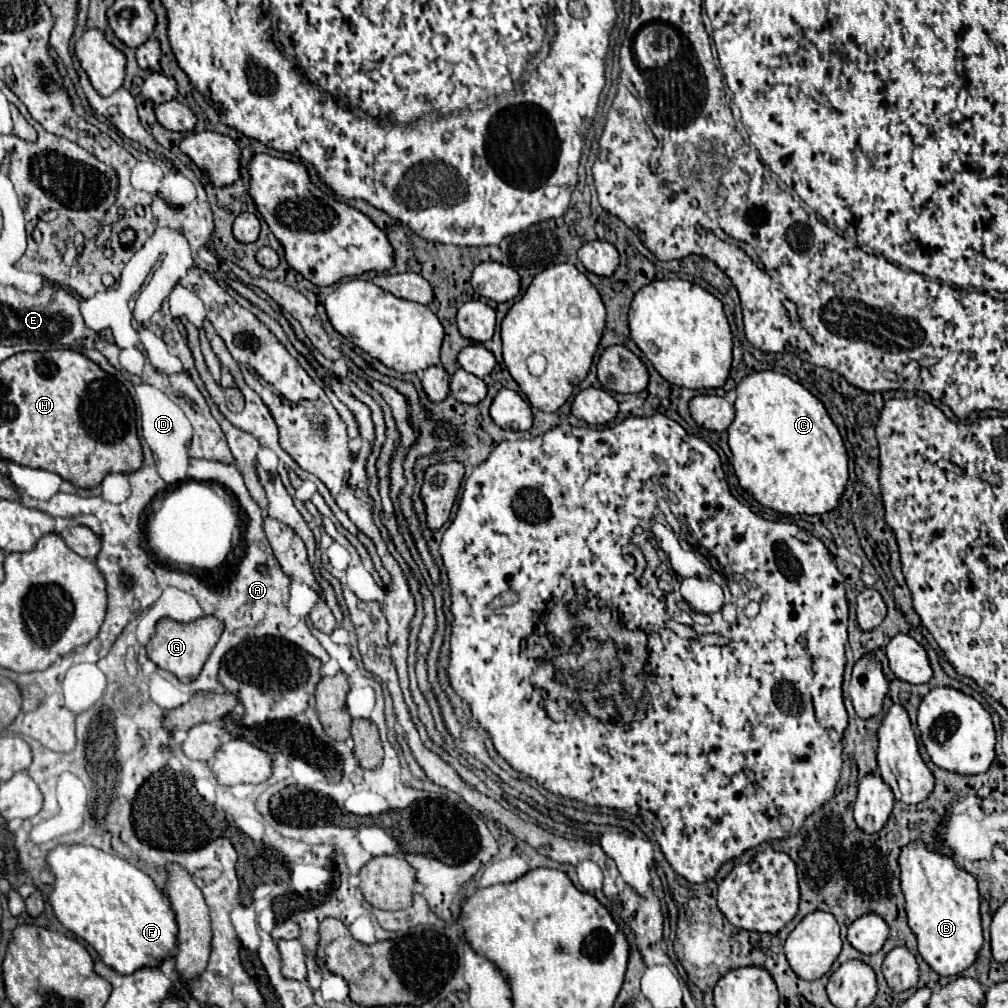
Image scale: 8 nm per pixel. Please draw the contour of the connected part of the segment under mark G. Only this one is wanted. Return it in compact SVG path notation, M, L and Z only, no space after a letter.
M203 616L199 620L181 624L169 618L161 618L155 626L155 634L147 642L147 656L163 670L173 672L181 682L191 682L199 676L203 664L207 662L211 650L215 648L219 636L223 632L223 624L213 616Z

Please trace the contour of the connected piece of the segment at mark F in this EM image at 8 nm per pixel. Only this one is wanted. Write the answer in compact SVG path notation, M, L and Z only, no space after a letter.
M61 844L49 850L47 868L53 874L49 904L57 920L77 938L83 938L87 944L91 944L101 960L117 974L133 974L143 966L159 966L165 958L169 958L171 950L177 944L175 914L167 896L163 896L163 892L145 872L119 856L83 844Z

